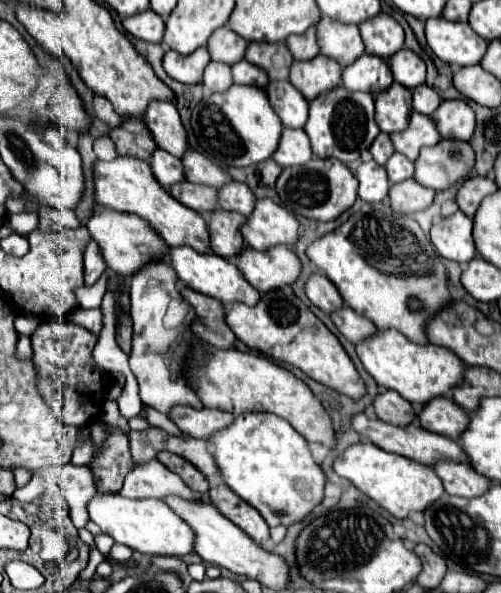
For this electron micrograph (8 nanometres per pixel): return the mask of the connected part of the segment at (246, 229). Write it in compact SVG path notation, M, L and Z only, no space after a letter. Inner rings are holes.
M262 198L256 202L248 222L240 228L246 244L266 252L274 246L294 246L298 240L300 222L276 202Z

